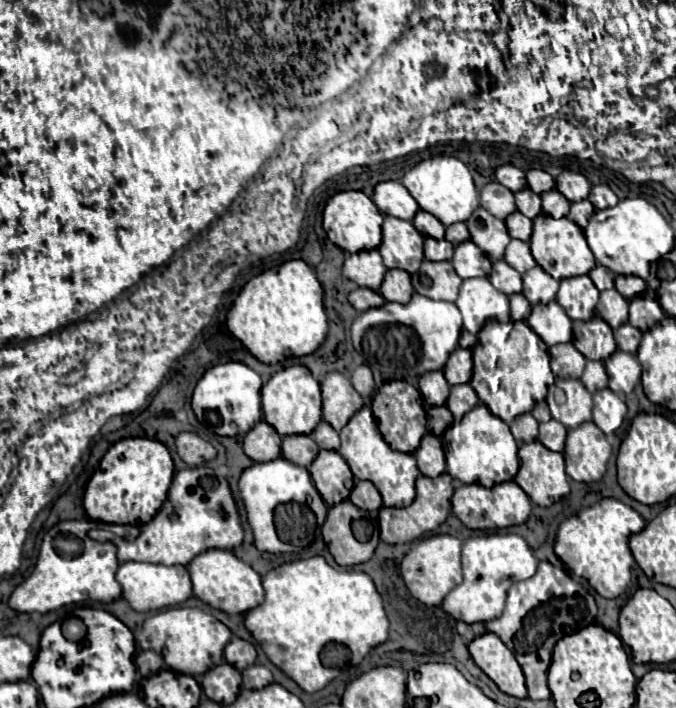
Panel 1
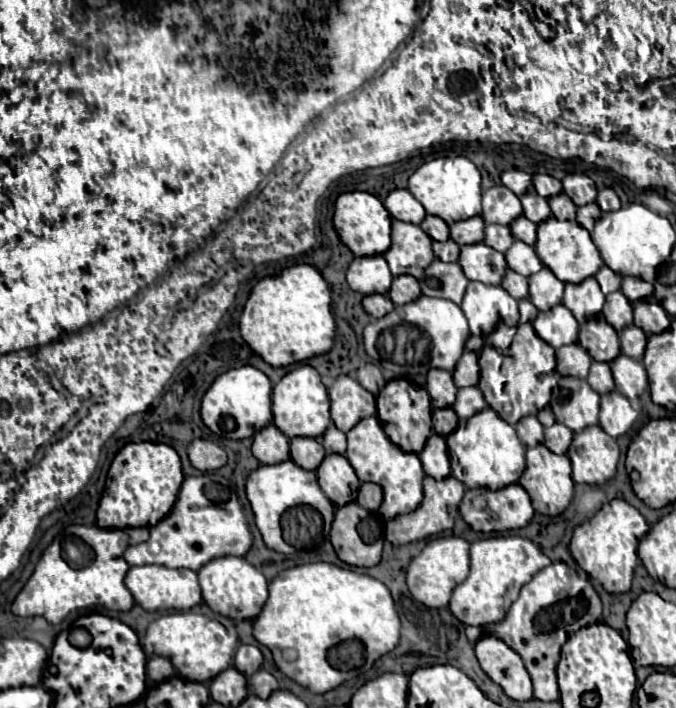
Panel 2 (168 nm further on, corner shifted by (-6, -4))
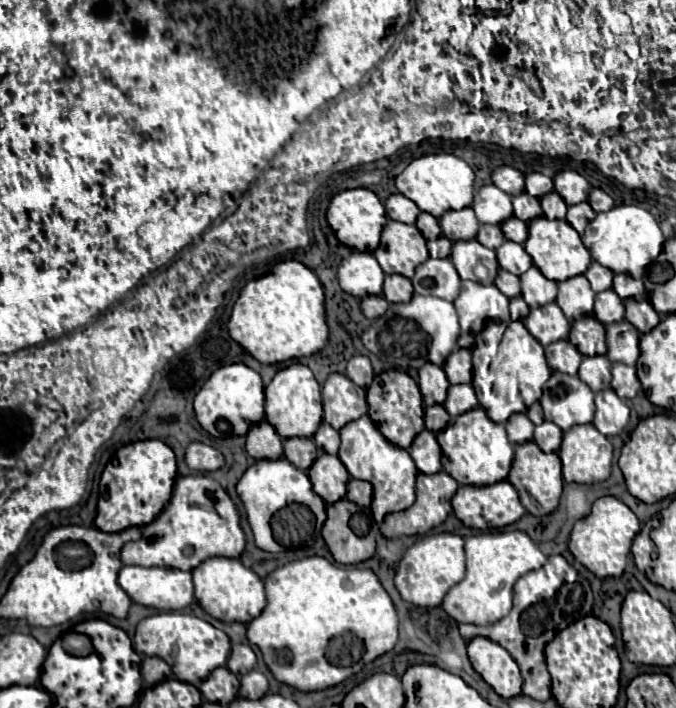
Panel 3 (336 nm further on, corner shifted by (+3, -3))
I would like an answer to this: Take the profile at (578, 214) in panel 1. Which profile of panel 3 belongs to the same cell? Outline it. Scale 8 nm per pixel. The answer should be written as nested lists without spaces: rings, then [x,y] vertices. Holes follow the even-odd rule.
[[[585,202],[585,204],[575,204],[575,206],[569,206],[567,210],[567,222],[579,232],[583,234],[585,232],[585,226],[595,218],[595,212],[593,208]]]

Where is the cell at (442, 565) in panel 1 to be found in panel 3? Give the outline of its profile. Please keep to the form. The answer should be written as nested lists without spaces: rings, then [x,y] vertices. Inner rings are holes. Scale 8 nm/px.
[[[441,532],[441,534],[423,536],[411,548],[407,548],[397,568],[395,586],[405,602],[429,608],[429,606],[439,606],[447,590],[455,586],[463,576],[465,576],[463,538],[457,534]]]

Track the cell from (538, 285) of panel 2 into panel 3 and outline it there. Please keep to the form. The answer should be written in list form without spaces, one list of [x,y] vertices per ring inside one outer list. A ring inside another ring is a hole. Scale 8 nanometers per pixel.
[[[531,266],[521,278],[521,298],[529,304],[529,308],[539,308],[541,304],[549,304],[557,296],[557,282],[545,278],[537,266]]]

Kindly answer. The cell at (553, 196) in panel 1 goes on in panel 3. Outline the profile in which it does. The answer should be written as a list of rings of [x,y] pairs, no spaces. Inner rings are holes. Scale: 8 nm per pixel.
[[[549,192],[549,194],[541,196],[539,200],[541,200],[543,214],[545,214],[549,220],[555,220],[555,218],[565,218],[567,204],[561,200],[561,196],[557,196],[557,192]]]

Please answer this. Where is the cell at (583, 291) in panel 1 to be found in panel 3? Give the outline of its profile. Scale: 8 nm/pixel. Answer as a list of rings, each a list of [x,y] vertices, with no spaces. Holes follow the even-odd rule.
[[[575,276],[575,278],[563,280],[557,286],[559,286],[559,294],[557,294],[555,302],[565,312],[569,322],[593,312],[595,292],[589,288],[589,280],[585,280],[585,276]]]

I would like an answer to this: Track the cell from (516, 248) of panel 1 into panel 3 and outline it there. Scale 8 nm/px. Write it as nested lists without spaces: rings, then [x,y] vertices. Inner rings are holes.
[[[505,240],[495,252],[497,252],[497,262],[499,262],[499,266],[501,266],[503,270],[515,274],[515,276],[521,276],[523,272],[527,272],[527,270],[533,266],[533,260],[531,260],[531,256],[525,252],[523,244]]]

